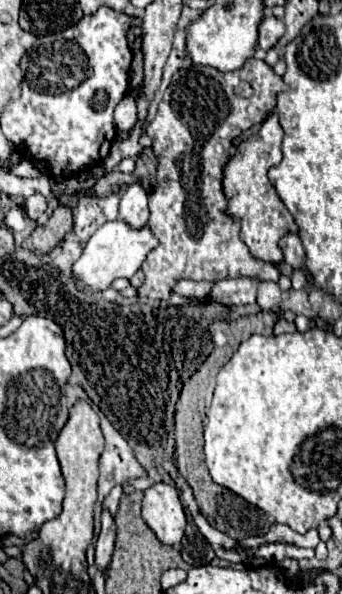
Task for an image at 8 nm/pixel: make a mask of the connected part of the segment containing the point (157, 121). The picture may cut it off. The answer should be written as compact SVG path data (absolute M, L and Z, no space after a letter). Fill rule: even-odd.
M249 58L237 72L223 74L209 66L189 66L173 76L157 116L147 128L147 136L153 138L151 148L159 160L157 186L149 196L149 226L159 246L143 262L145 282L138 289L138 297L167 300L177 278L227 280L249 276L257 280L279 280L281 272L277 266L251 258L247 246L239 240L239 222L223 212L227 202L221 178L233 138L261 124L265 114L275 108L275 96L281 90L285 90L283 80L259 58ZM241 82L253 88L249 98L235 94Z

